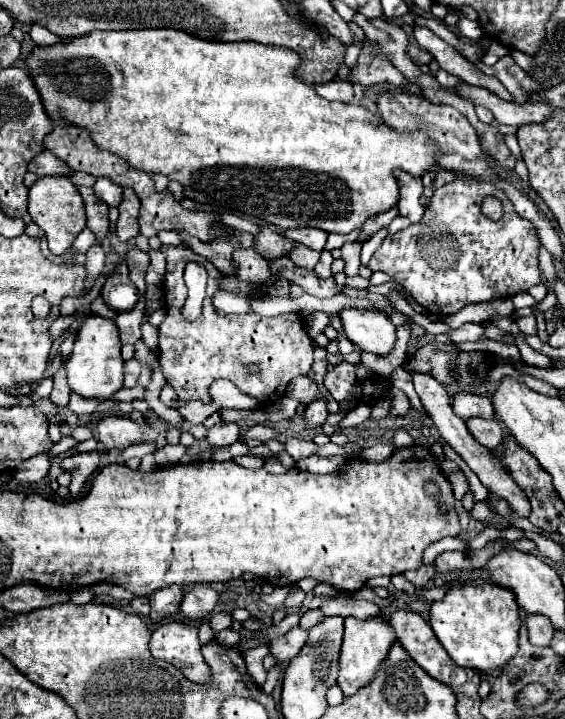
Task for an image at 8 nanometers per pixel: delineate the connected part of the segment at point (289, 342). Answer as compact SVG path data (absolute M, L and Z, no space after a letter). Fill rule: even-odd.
M163 245L161 251L167 257L167 273L163 279L165 293L165 309L167 317L159 325L159 361L163 365L163 373L167 383L179 393L179 399L199 399L203 403L211 403L209 387L217 379L229 379L235 383L245 395L257 399L259 403L277 401L285 395L291 379L299 375L309 375L313 365L313 341L303 327L303 319L299 313L283 313L277 317L263 317L249 309L249 313L231 313L219 315L213 307L213 295L221 289L221 279L225 277L215 265L211 265L205 257L195 255L185 247ZM197 261L209 273L207 297L203 303L203 313L195 321L183 319L183 303L187 299L187 287L183 283L185 263ZM255 363L259 367L257 375L245 373L245 367Z

